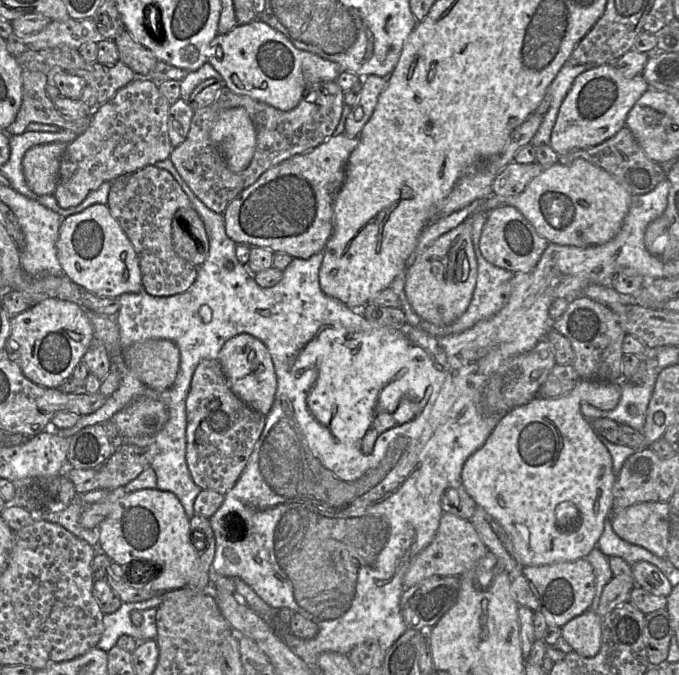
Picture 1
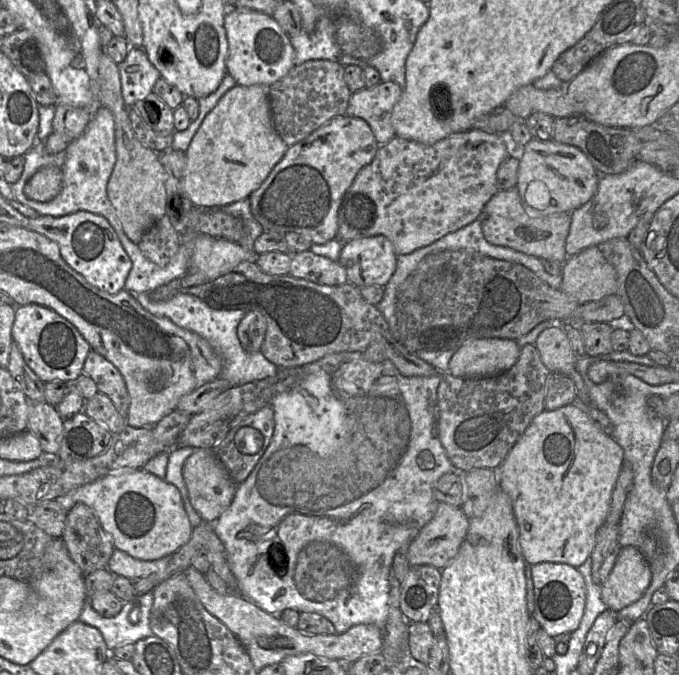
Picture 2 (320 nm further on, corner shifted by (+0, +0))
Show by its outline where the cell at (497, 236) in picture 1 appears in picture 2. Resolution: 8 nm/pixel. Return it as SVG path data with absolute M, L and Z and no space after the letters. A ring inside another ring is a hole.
M517 186L497 191L485 204L479 216L485 239L493 244L505 246L535 256L564 263L568 255L565 242L569 233L572 212L560 212L541 217L530 217L521 202Z

